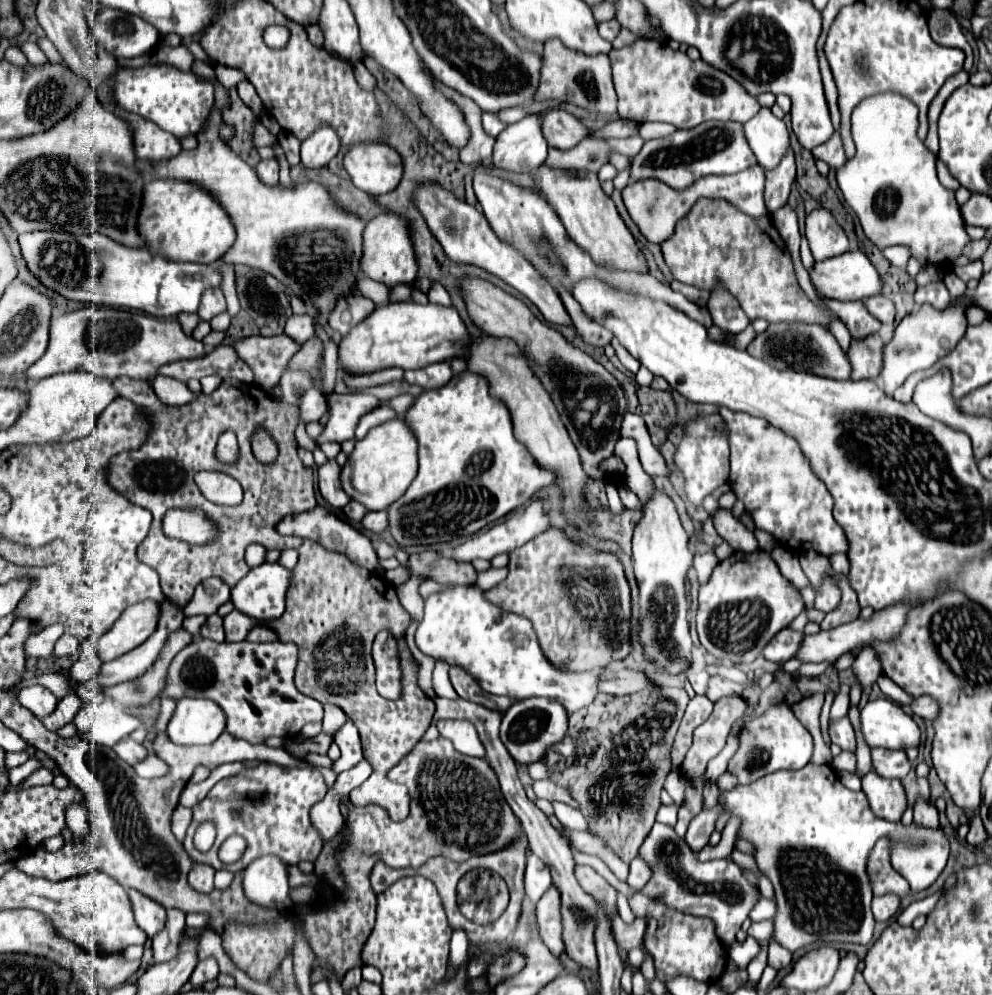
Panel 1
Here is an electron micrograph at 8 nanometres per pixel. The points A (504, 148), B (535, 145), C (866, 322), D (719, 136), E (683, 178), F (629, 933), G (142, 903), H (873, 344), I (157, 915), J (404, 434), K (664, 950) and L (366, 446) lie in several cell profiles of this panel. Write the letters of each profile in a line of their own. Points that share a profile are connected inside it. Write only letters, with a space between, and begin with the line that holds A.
A B
C
D E
F
G I
H
J L
K

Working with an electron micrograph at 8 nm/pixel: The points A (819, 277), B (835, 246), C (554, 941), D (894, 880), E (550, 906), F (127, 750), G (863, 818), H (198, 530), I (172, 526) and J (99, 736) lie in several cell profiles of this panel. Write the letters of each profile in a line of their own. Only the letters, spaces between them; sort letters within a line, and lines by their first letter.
A
B
C E
D
F
G
H I
J

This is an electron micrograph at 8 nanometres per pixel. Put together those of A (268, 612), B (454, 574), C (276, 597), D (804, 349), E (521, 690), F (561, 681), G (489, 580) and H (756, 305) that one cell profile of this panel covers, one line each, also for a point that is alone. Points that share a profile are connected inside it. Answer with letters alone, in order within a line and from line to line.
A C
B
D
E F
G
H

